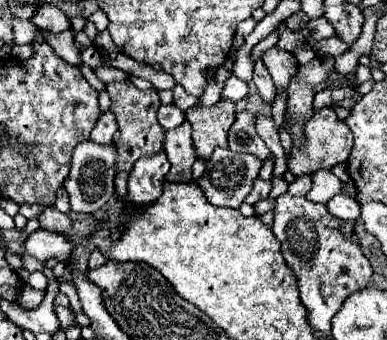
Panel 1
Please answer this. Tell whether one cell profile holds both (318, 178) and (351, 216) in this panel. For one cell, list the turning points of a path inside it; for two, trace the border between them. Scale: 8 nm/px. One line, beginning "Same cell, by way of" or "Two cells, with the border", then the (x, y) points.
Two cells, with the border (325, 204), (334, 195), (340, 193), (347, 193), (351, 198), (353, 198), (353, 200), (358, 201)

